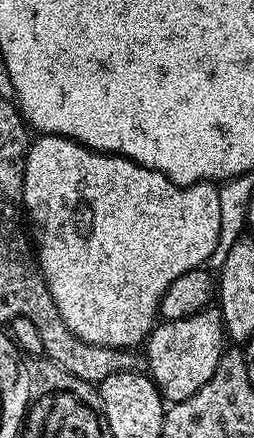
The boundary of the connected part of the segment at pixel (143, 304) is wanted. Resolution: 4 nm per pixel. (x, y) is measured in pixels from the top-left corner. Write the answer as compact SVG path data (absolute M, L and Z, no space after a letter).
M51 135L37 136L28 146L28 158L24 164L23 208L26 210L26 217L30 225L30 220L32 220L32 225L36 228L34 241L38 246L40 274L43 275L46 287L58 307L58 315L62 315L62 323L66 323L66 327L70 327L70 331L79 341L111 349L132 349L139 341L141 344L147 338L157 324L160 300L166 287L170 287L170 283L174 283L174 279L178 279L178 275L186 275L186 271L199 269L208 262L218 243L218 231L220 230L218 188L213 182L199 181L193 185L176 185L170 179L166 179L166 175L142 167L128 157L121 157L114 153L98 153L68 137Z

